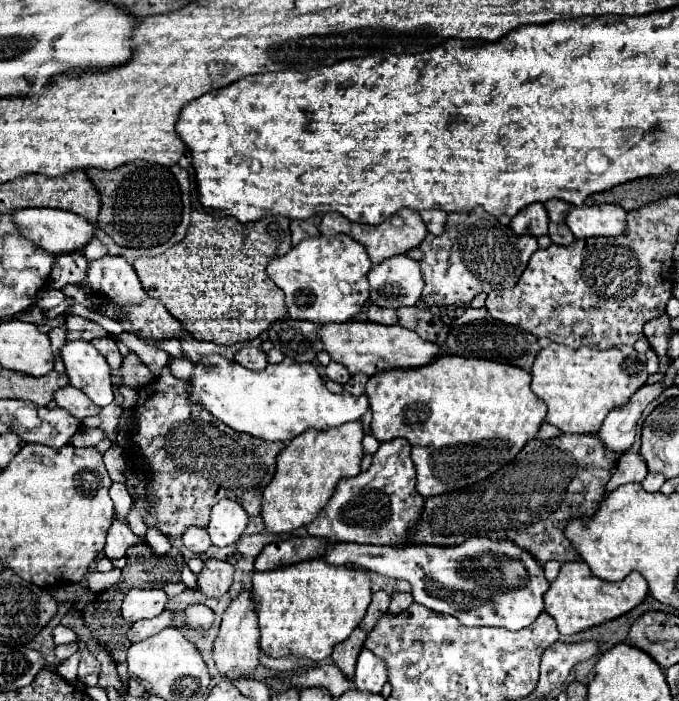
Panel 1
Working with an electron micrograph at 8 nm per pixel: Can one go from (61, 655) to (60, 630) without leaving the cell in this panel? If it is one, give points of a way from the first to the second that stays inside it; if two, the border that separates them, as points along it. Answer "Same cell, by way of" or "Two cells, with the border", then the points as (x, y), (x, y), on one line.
Two cells, with the border (56, 646), (78, 642)

